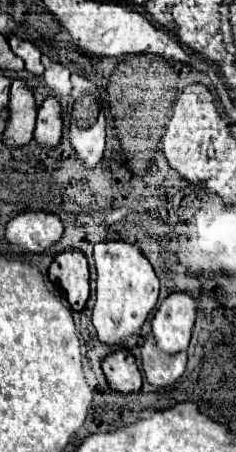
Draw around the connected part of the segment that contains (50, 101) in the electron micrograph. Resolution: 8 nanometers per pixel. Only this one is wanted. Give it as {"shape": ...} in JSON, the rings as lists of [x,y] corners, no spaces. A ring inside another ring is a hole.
{"shape":[[[46,98],[44,104],[38,110],[38,118],[36,118],[36,130],[34,130],[34,140],[38,144],[46,144],[46,146],[56,146],[60,142],[62,136],[62,108],[58,98]]]}

